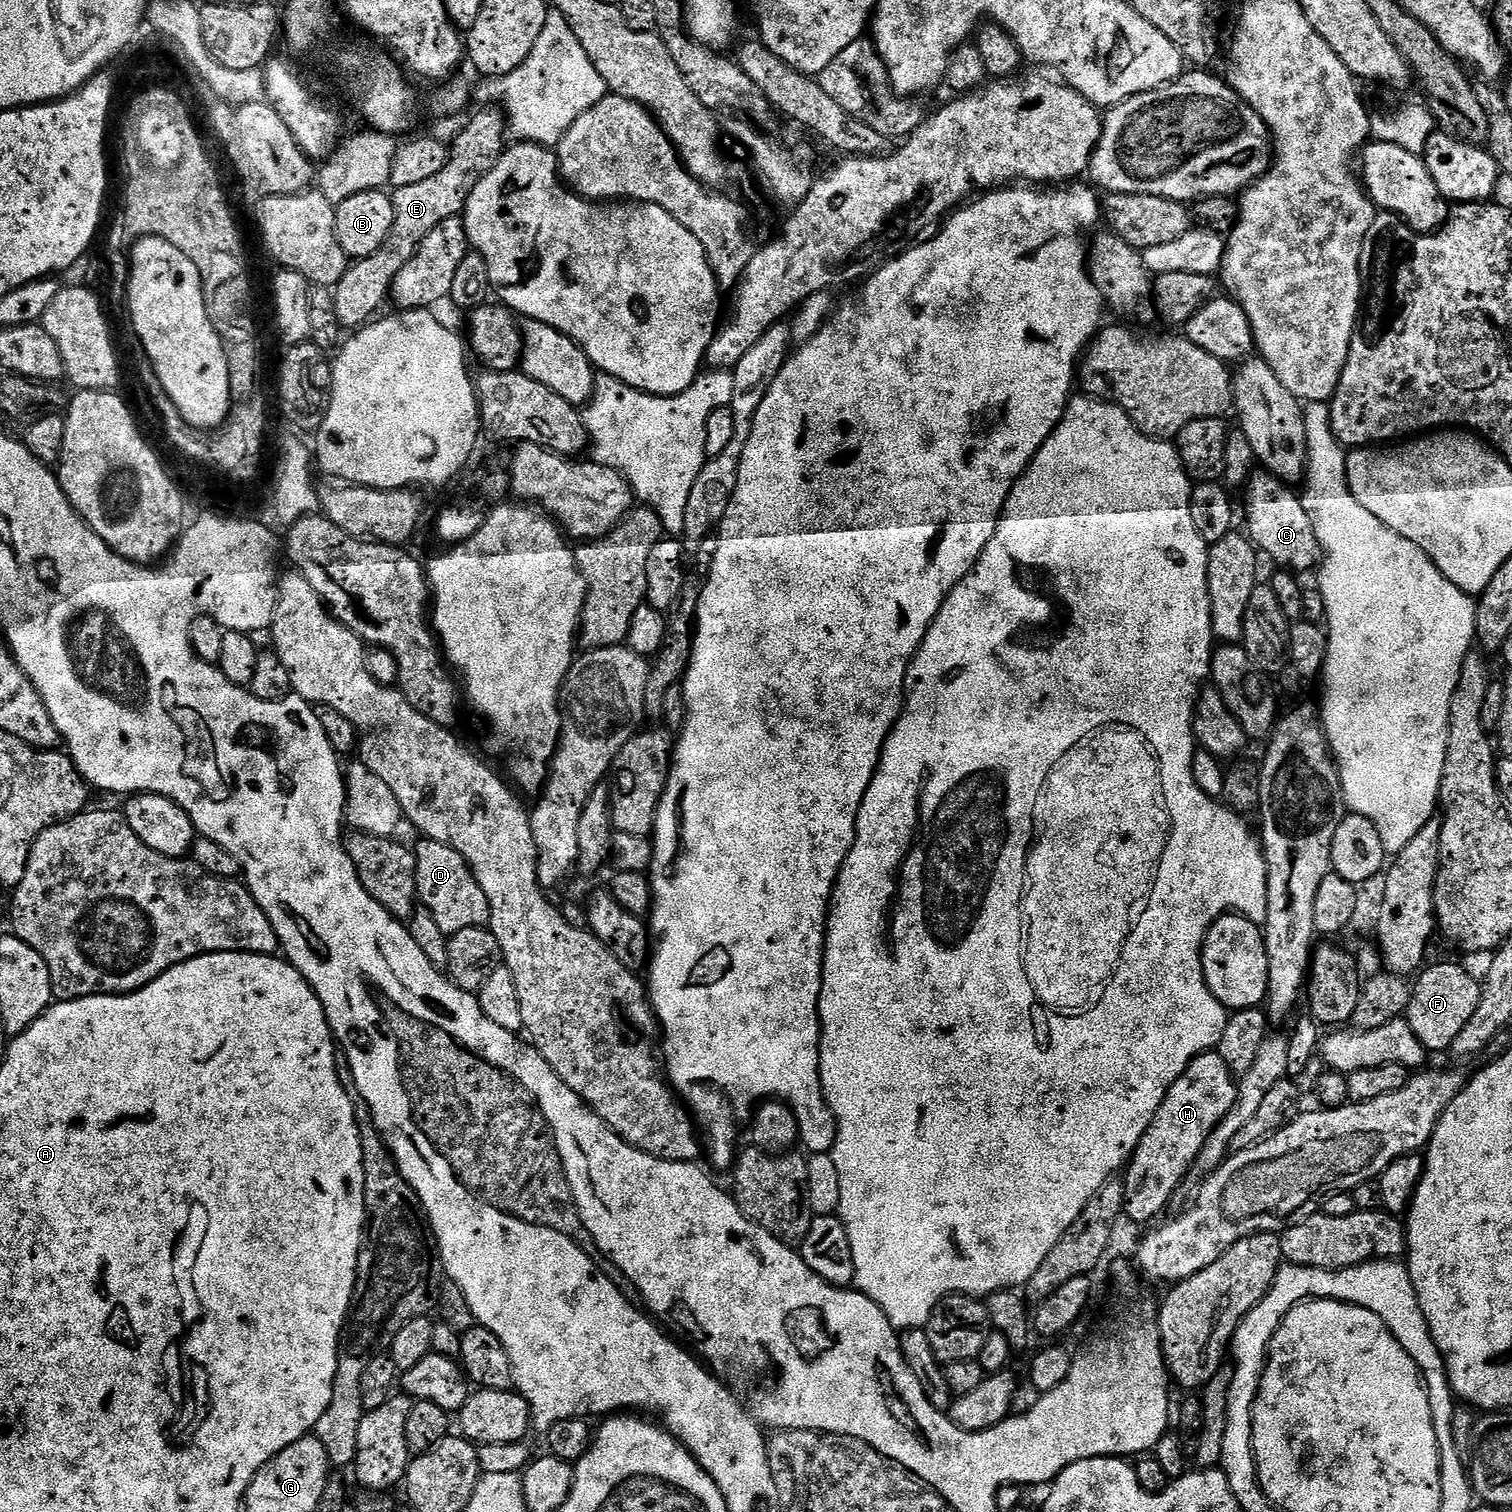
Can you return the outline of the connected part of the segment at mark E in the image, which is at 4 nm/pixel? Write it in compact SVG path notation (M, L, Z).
M484 106L480 109L482 109L481 112L476 112L469 118L468 125L457 134L456 141L451 141L448 161L446 166L442 166L442 170L438 170L438 174L426 178L423 182L414 182L414 186L397 188L391 193L394 206L394 226L390 230L386 242L373 256L366 256L349 263L344 277L334 285L332 294L334 310L336 311L336 321L339 322L341 329L359 329L377 315L375 312L383 306L384 299L386 301L389 299L394 278L398 278L398 270L402 270L402 266L406 266L406 262L410 262L410 258L414 258L414 254L419 250L426 234L434 231L442 222L446 222L446 218L460 216L474 186L478 186L480 179L500 160L500 155L504 153L506 147L506 141L504 141L504 134L506 136L505 113L496 106Z

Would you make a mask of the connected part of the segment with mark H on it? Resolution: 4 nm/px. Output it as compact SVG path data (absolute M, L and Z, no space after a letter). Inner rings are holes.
M1219 1051L1203 1052L1190 1062L1190 1066L1170 1086L1154 1122L1138 1142L1136 1153L1126 1165L1124 1181L1124 1216L1136 1224L1151 1225L1156 1215L1172 1200L1180 1183L1196 1167L1206 1138L1230 1114L1236 1101L1237 1077L1232 1075L1230 1066L1220 1057Z

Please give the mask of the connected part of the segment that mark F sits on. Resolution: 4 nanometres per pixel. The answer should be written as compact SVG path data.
M1431 964L1415 977L1406 1018L1410 1022L1410 1028L1414 1030L1414 1034L1418 1034L1418 1040L1429 1053L1447 1053L1454 1038L1458 1038L1458 1034L1466 1030L1466 1022L1474 1018L1482 984L1460 964Z

